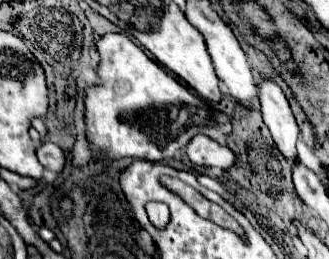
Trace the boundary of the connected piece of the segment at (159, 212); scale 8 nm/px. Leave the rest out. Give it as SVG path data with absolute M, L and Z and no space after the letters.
M158 205L156 210L148 210L148 217L155 227L165 227L170 219L167 205Z

